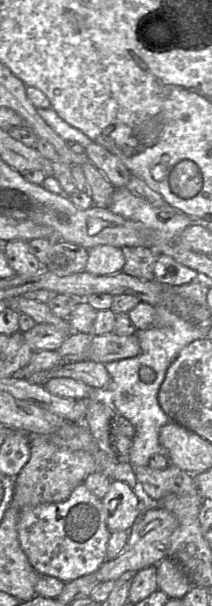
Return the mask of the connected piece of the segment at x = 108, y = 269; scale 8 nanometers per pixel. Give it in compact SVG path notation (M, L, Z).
M97 245L88 249L86 272L93 275L111 275L122 272L125 257L121 248L111 245Z

